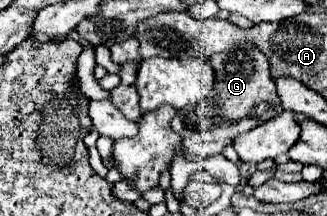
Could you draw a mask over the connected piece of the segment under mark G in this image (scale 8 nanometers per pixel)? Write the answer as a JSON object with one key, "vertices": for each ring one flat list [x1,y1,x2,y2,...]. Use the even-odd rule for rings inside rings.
{"vertices":[[241,41,235,49,213,55,209,63,215,71,215,97,179,109,171,123,173,131,183,137,183,149,193,157,217,155,237,135,283,113,283,105,279,105,279,95,275,93,275,83,269,75,269,61,253,41]]}

